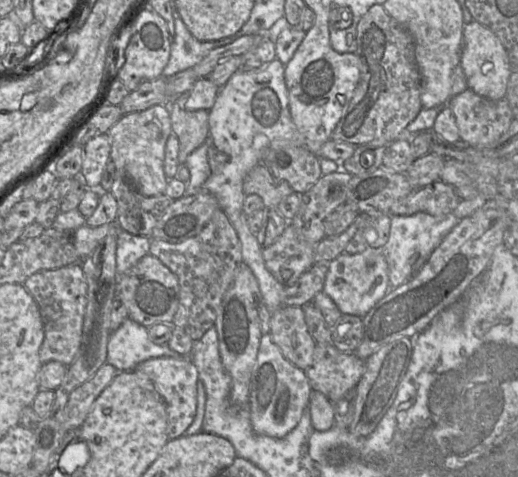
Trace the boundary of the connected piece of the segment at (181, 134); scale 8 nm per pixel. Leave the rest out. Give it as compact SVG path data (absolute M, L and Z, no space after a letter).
M189 91L182 93L171 102L171 129L178 138L178 171L174 178L188 183L190 172L184 163L190 153L209 139L209 111L201 109L188 111L185 103L189 98Z

